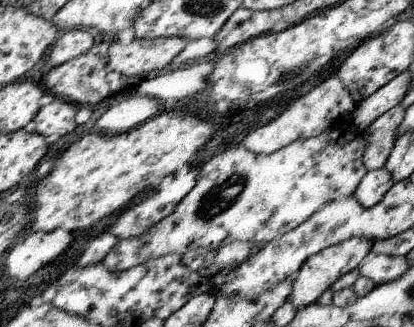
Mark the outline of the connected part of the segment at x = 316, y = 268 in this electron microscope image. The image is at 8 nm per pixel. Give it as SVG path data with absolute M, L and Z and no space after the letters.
M349 238L343 243L338 243L326 247L320 253L312 255L303 265L300 266L299 273L293 280L292 291L288 296L288 300L298 309L314 304L323 295L324 291L330 287L346 273L352 269L358 268L364 261L365 257L369 255L373 240L366 240L363 238Z

